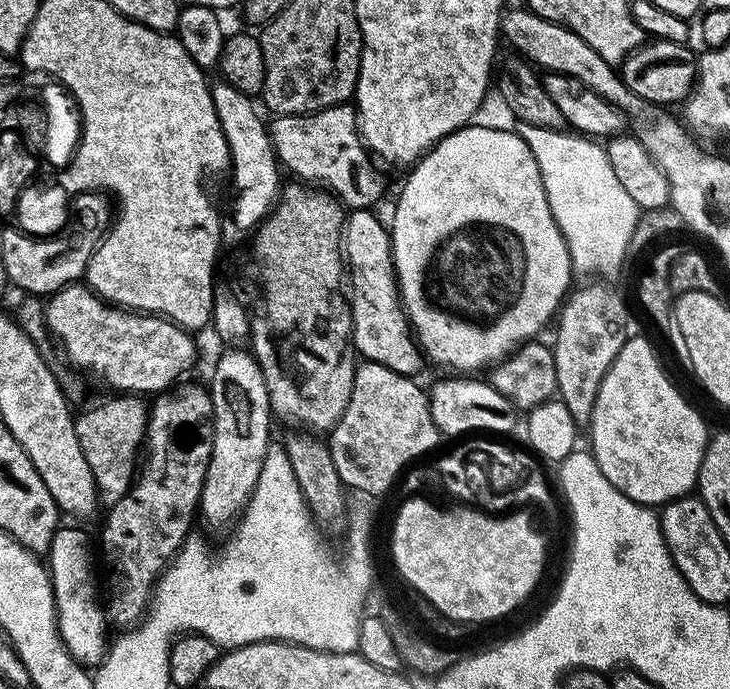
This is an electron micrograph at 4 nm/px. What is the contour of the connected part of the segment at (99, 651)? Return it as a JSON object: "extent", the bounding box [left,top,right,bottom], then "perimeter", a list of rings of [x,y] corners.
{"extent":[46,526,106,666],"perimeter":[[[60,526],[51,533],[52,541],[48,544],[48,560],[46,571],[52,581],[52,597],[56,600],[56,631],[60,634],[60,641],[68,650],[68,655],[81,665],[96,666],[105,659],[106,640],[104,644],[104,624],[106,612],[96,601],[96,580],[92,577],[92,552],[88,549],[88,536],[80,528],[64,528]]]}

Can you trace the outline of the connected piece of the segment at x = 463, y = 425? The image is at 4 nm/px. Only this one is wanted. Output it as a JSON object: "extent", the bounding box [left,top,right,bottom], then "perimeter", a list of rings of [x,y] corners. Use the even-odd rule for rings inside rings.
{"extent":[427,378,517,436],"perimeter":[[[452,378],[456,380],[440,380],[427,393],[430,414],[438,430],[445,436],[465,434],[500,434],[508,432],[516,424],[517,409],[498,390],[494,390],[491,382],[484,378]]]}

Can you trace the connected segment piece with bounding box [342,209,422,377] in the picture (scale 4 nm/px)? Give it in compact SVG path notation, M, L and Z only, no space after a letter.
M351 209L346 218L344 226L344 237L342 240L342 252L346 257L346 268L350 273L350 284L352 280L352 292L350 288L350 307L352 310L352 342L357 353L361 352L361 357L364 360L373 360L378 362L382 366L386 366L390 370L394 370L398 374L403 376L415 377L416 371L420 368L420 360L422 361L422 353L420 351L420 345L416 343L416 337L405 317L404 309L400 303L400 293L396 287L396 272L392 269L392 238L391 235L386 234L386 228L379 224L378 221L372 217L373 211L371 209Z

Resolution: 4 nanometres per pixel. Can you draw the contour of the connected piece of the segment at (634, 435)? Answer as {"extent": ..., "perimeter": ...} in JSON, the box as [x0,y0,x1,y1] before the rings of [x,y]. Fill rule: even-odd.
{"extent":[590,336,710,506],"perimeter":[[[635,336],[625,340],[606,378],[602,378],[602,386],[598,390],[590,421],[590,451],[602,474],[606,474],[606,478],[619,492],[639,504],[663,506],[689,495],[697,487],[710,431],[708,432],[707,426],[704,425],[703,418],[684,401],[683,394],[672,385],[671,378],[664,373],[651,342]]]}

